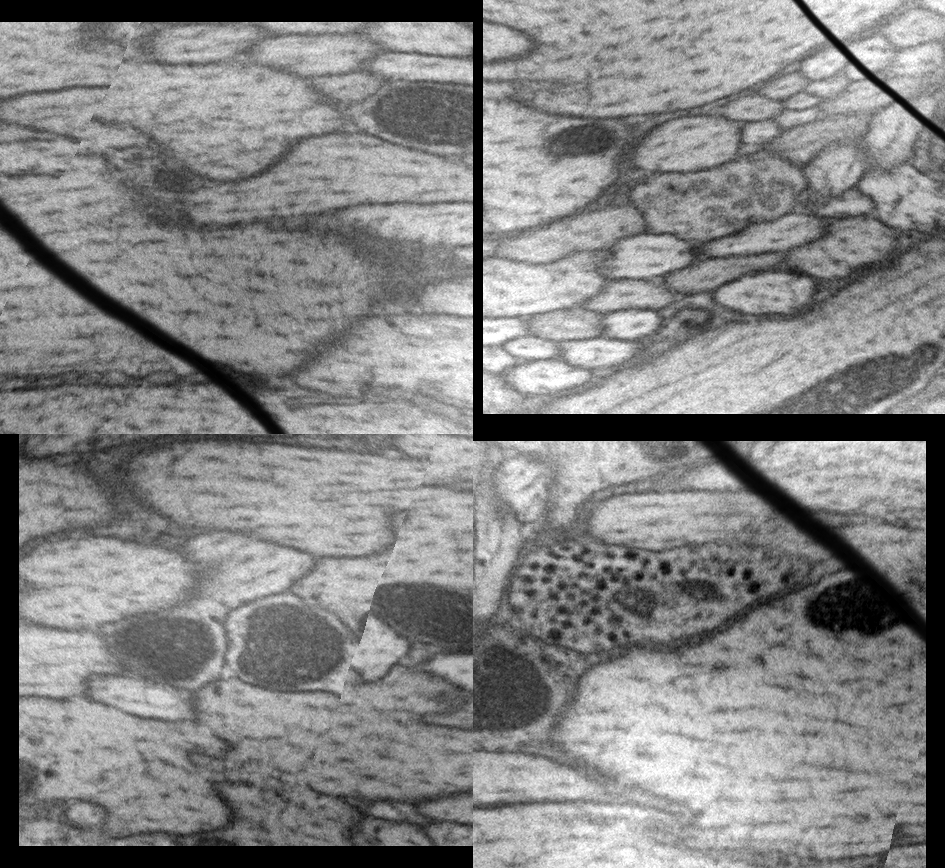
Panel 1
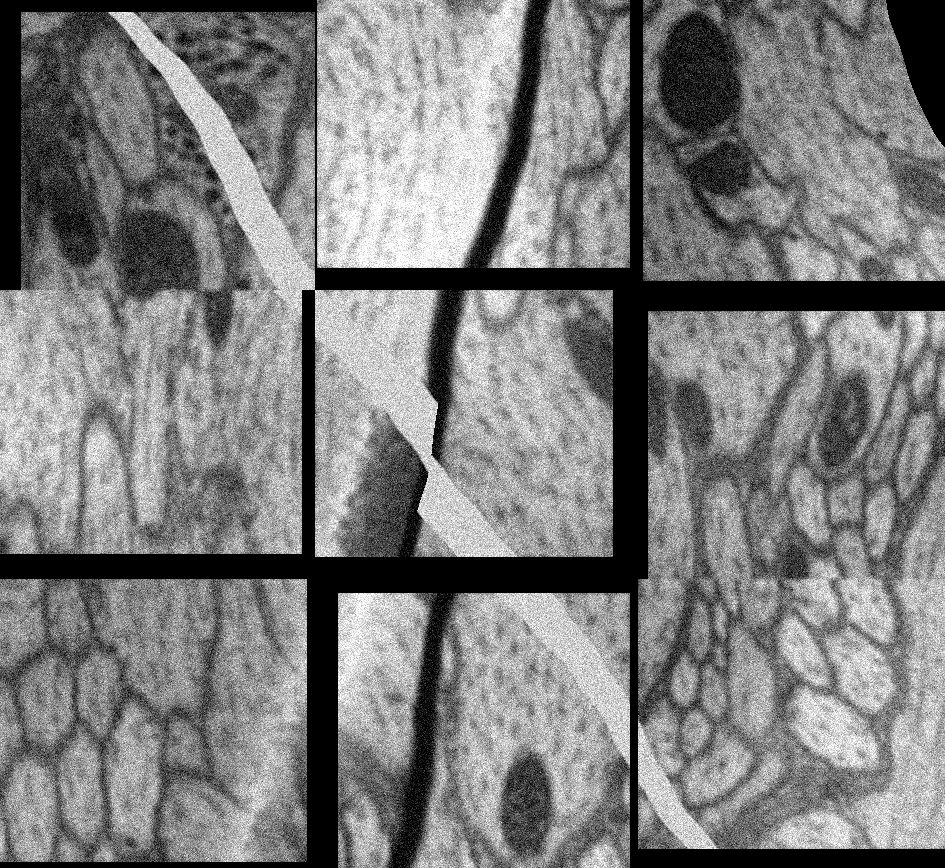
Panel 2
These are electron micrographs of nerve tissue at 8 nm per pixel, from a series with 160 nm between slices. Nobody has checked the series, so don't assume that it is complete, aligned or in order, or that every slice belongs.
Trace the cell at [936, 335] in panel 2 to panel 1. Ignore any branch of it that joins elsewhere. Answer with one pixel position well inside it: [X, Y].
[491, 359]

